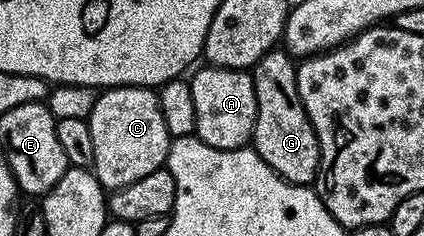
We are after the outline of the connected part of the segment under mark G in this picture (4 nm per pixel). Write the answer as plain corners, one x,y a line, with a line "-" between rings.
273,50
266,53
250,69
256,99
256,121
250,141
257,154
286,182
311,185
320,170
320,147
314,126
298,98
297,61
287,51

